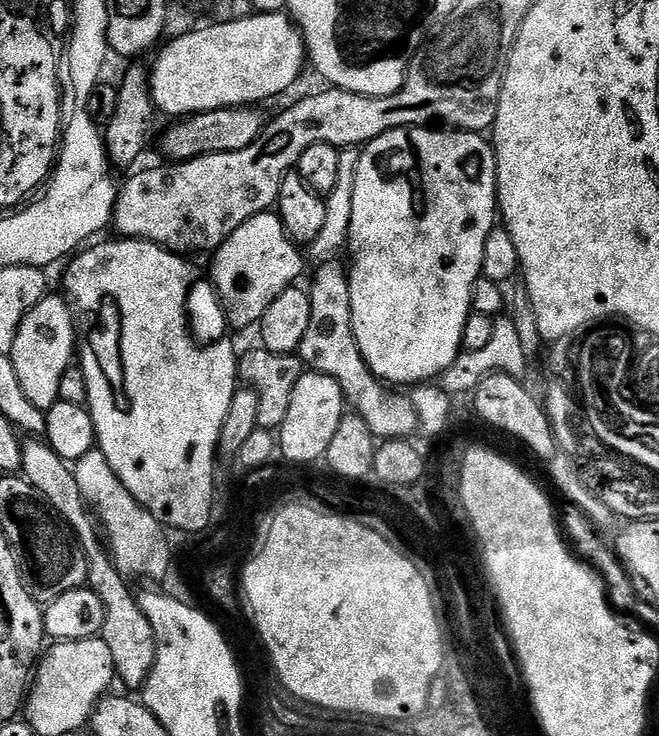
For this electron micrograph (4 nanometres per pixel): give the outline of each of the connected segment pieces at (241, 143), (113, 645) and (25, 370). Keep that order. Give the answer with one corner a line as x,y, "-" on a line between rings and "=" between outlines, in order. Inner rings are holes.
256,106
243,108
219,108
213,112
198,112
195,116
185,116
179,122
172,122
168,129
160,136
160,152
165,156
165,161
181,164
206,154
230,154
234,150
246,150
262,134
266,123
266,116
260,113
=
40,438
25,439
20,449
22,450
20,472
24,479
28,480
30,486
34,486
34,490
38,490
38,494
42,494
42,498
46,498
50,506
54,506
56,513
69,524
76,533
76,539
80,541
84,557
88,559
86,586
94,590
94,594
98,594
106,610
106,622
102,626
99,639
106,642
106,647
110,649
110,658
114,658
115,679
119,683
121,680
128,688
143,689
156,661
156,639
154,626
150,626
150,618
142,614
137,593
135,591
132,593
128,589
131,588
129,581
118,572
106,551
101,533
94,523
93,513
85,503
81,491
78,490
69,461
62,459
48,443
=
44,295
33,308
28,309
18,326
10,353
26,398
30,398
34,406
45,410
54,407
60,400
62,374
73,367
78,352
78,329
69,301
63,295
52,295

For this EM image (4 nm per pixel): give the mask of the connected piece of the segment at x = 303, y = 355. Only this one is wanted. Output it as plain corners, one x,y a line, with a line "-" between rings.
324,262
319,265
310,298
310,326
298,349
298,355
304,361
305,369
326,374
342,386
347,407
370,426
377,441
407,440
415,437
420,428
420,419
407,395
399,396
399,391
385,386
379,376
368,368
368,363
358,350
358,342
352,329
350,314
350,286
345,265
337,262

